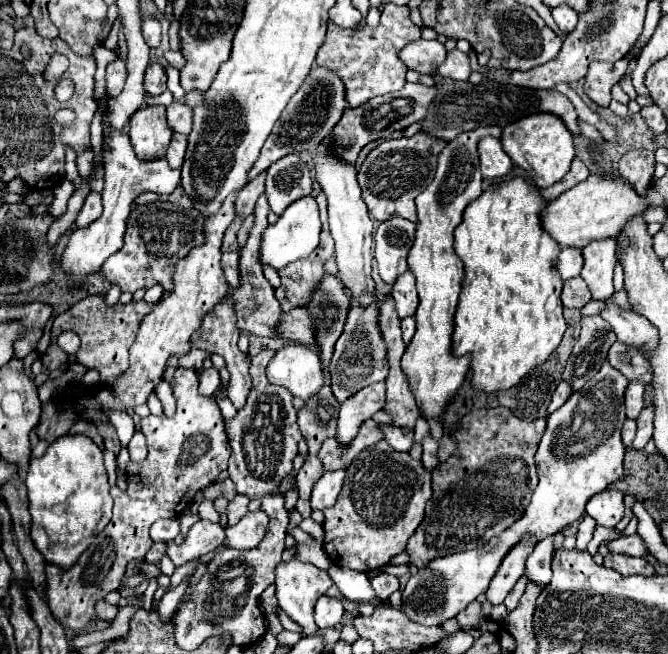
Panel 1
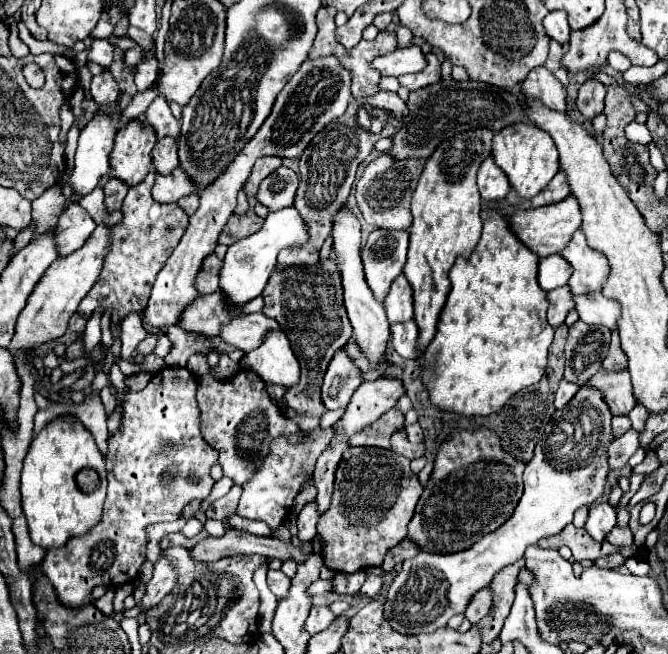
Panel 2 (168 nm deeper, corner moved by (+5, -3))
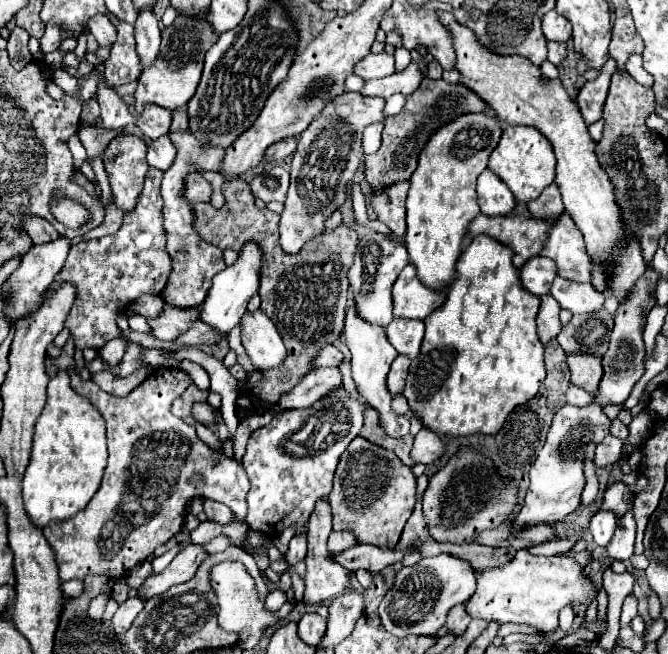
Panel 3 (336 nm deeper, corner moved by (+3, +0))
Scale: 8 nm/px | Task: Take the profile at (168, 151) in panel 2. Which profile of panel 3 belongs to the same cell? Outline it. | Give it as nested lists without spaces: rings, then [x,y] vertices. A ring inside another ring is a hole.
[[[168,134],[148,144],[146,160],[148,160],[150,166],[154,166],[154,168],[158,168],[162,172],[166,172],[166,168],[170,168],[170,164],[174,164],[174,156],[176,156],[174,144],[172,144]]]

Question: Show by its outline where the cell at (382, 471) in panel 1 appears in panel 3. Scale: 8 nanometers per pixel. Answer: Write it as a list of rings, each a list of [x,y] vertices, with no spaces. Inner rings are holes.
[[[356,436],[340,456],[328,500],[334,516],[334,530],[352,532],[360,544],[394,548],[416,504],[416,476],[412,468],[402,464],[390,450]]]

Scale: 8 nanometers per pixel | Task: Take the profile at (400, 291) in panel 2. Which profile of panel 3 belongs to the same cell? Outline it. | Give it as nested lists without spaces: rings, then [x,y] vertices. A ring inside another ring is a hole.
[[[408,264],[400,272],[398,280],[394,282],[392,296],[394,296],[394,316],[416,320],[424,320],[446,300],[446,292],[434,292],[418,280],[412,264]]]

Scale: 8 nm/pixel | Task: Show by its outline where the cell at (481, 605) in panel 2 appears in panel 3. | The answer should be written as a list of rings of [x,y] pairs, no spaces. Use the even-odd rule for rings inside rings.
[[[458,604],[458,606],[454,606],[452,610],[450,610],[450,616],[448,616],[448,620],[446,620],[446,628],[450,630],[450,632],[454,632],[454,634],[462,634],[466,628],[468,628],[468,624],[470,624],[470,614],[466,612],[466,604]]]

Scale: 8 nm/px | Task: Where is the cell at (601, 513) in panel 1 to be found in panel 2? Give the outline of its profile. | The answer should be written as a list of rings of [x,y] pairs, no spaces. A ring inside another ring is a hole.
[[[604,501],[590,509],[588,521],[584,527],[594,541],[604,541],[614,525],[616,525],[616,509]]]

